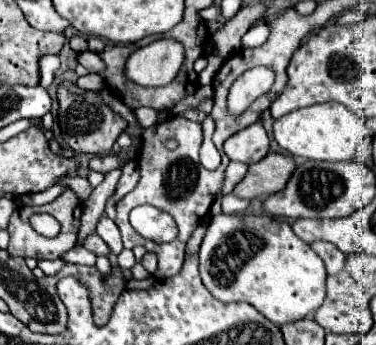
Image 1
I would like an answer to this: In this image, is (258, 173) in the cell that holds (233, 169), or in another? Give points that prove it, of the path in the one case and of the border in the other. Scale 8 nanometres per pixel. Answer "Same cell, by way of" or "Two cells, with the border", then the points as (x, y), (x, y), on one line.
Two cells, with the border (231, 194), (233, 188), (235, 187), (235, 184), (238, 184), (244, 178), (244, 175), (246, 175), (249, 166)

